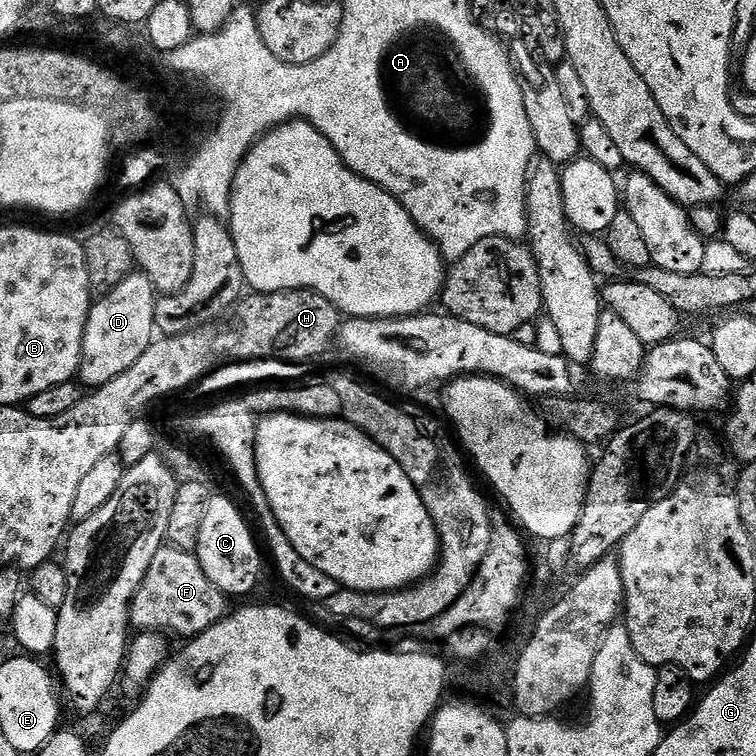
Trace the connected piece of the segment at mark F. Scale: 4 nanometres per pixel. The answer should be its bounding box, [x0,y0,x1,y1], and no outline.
[130,546,229,638]

